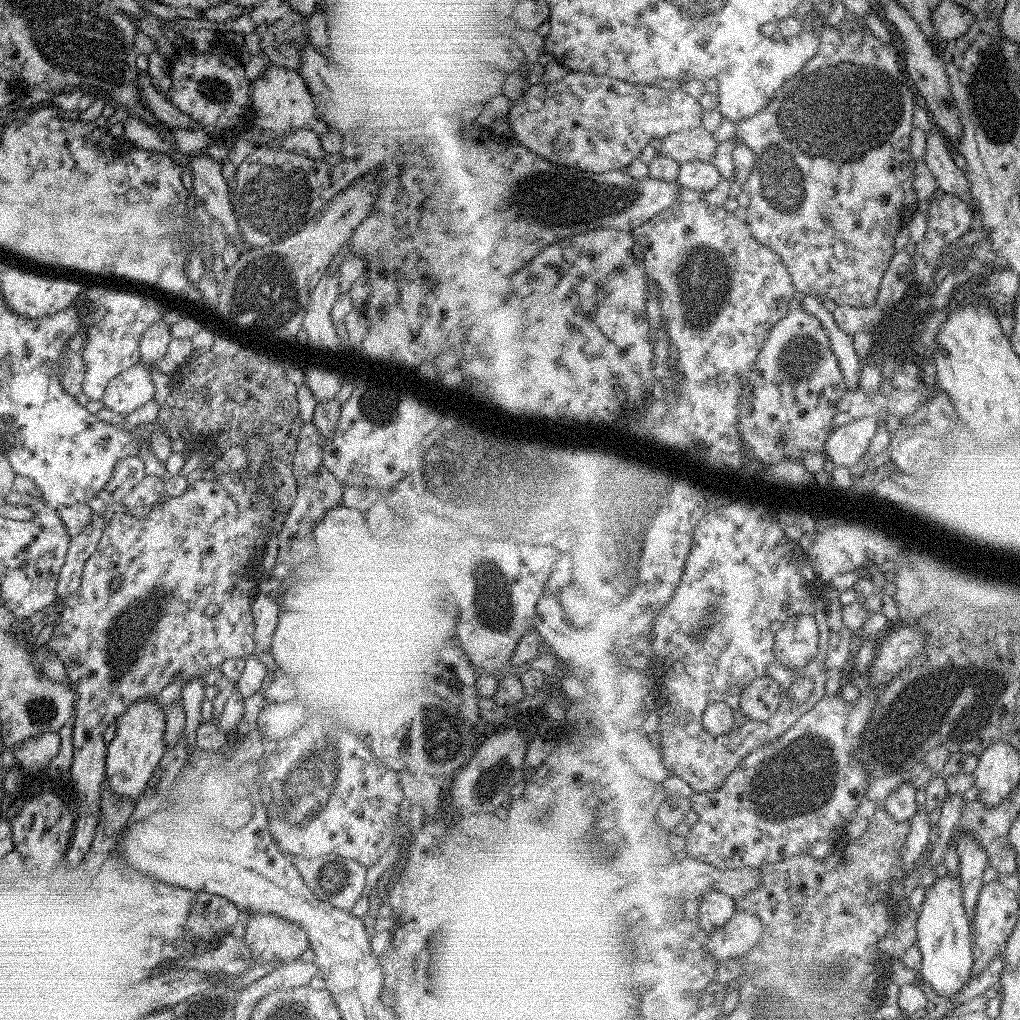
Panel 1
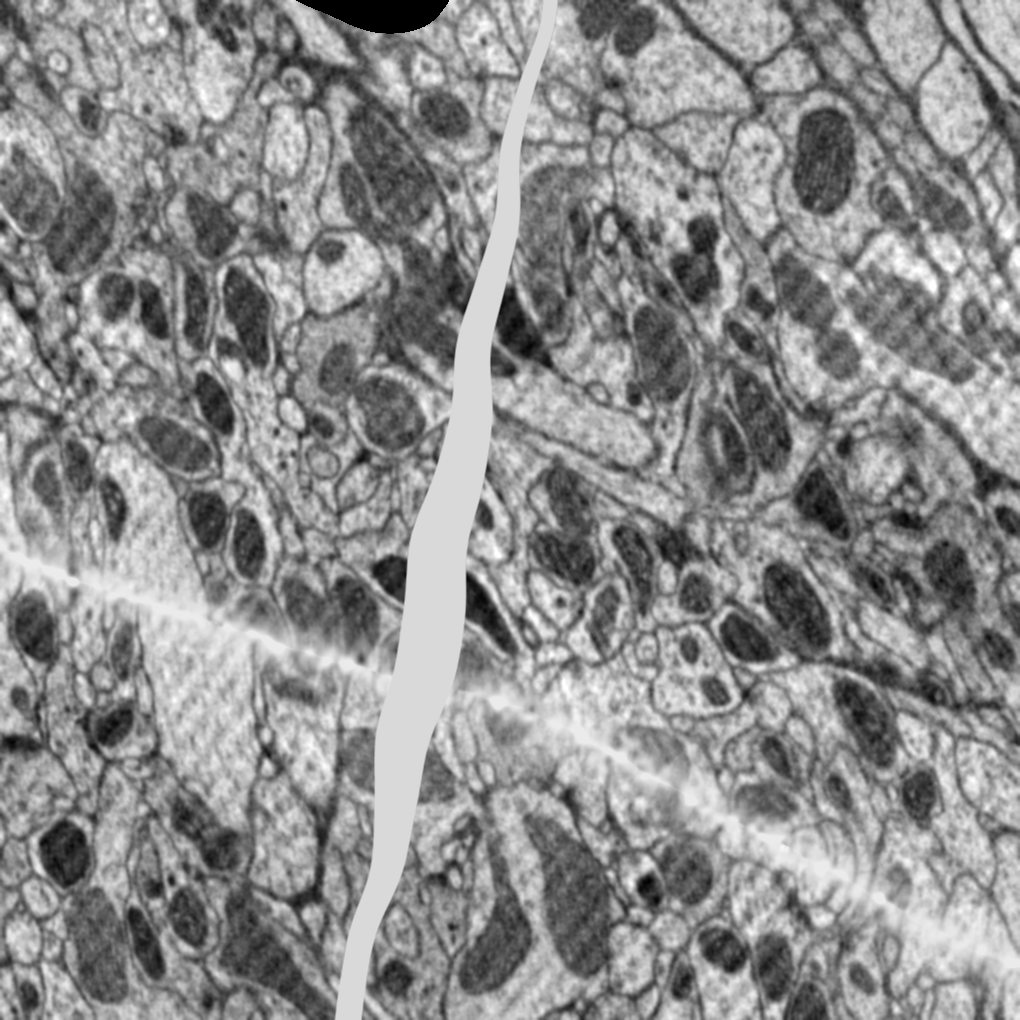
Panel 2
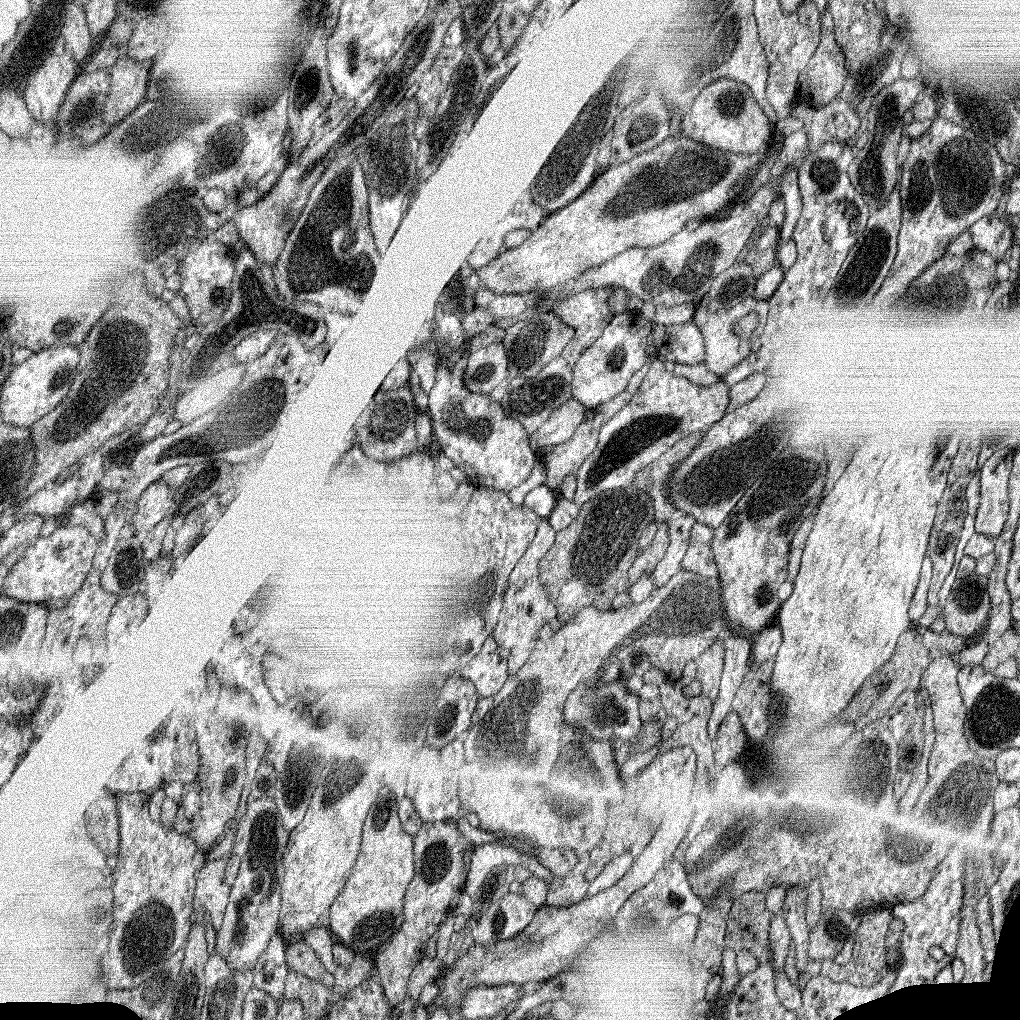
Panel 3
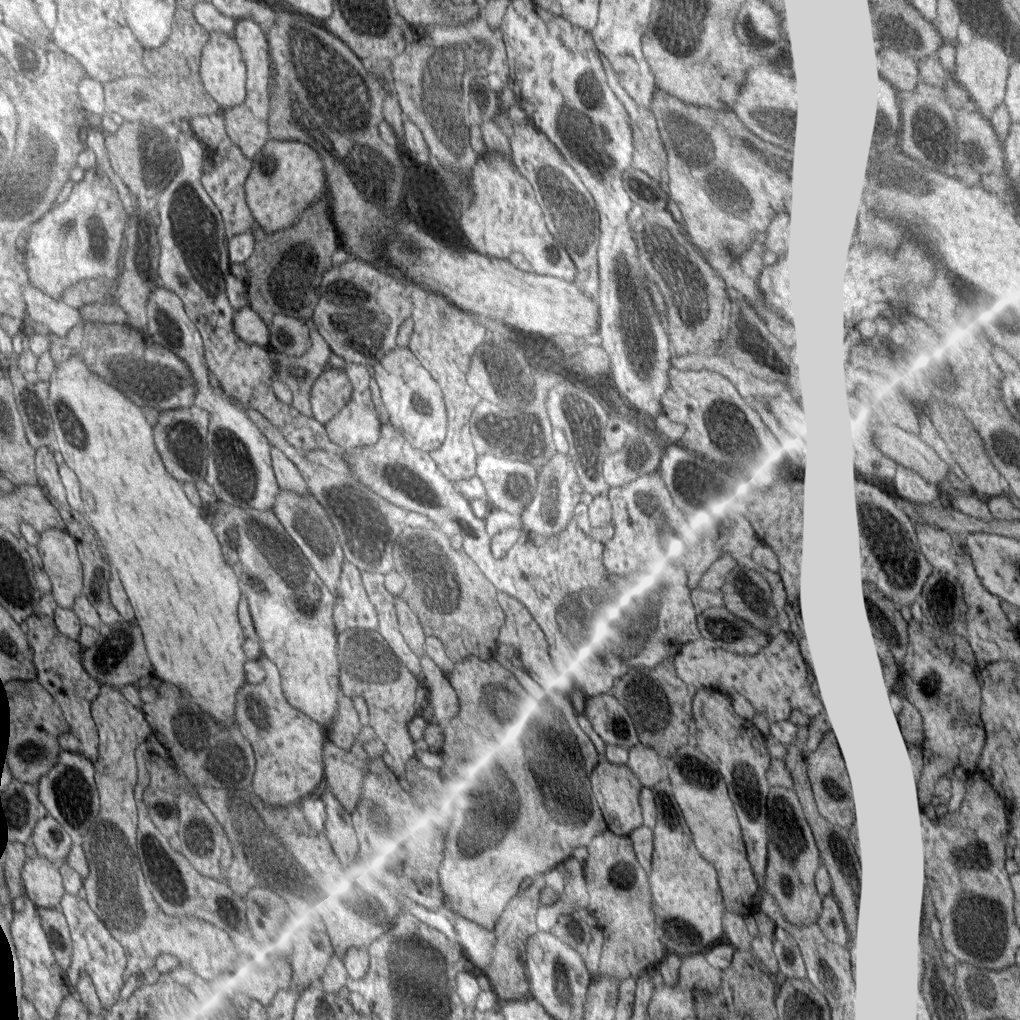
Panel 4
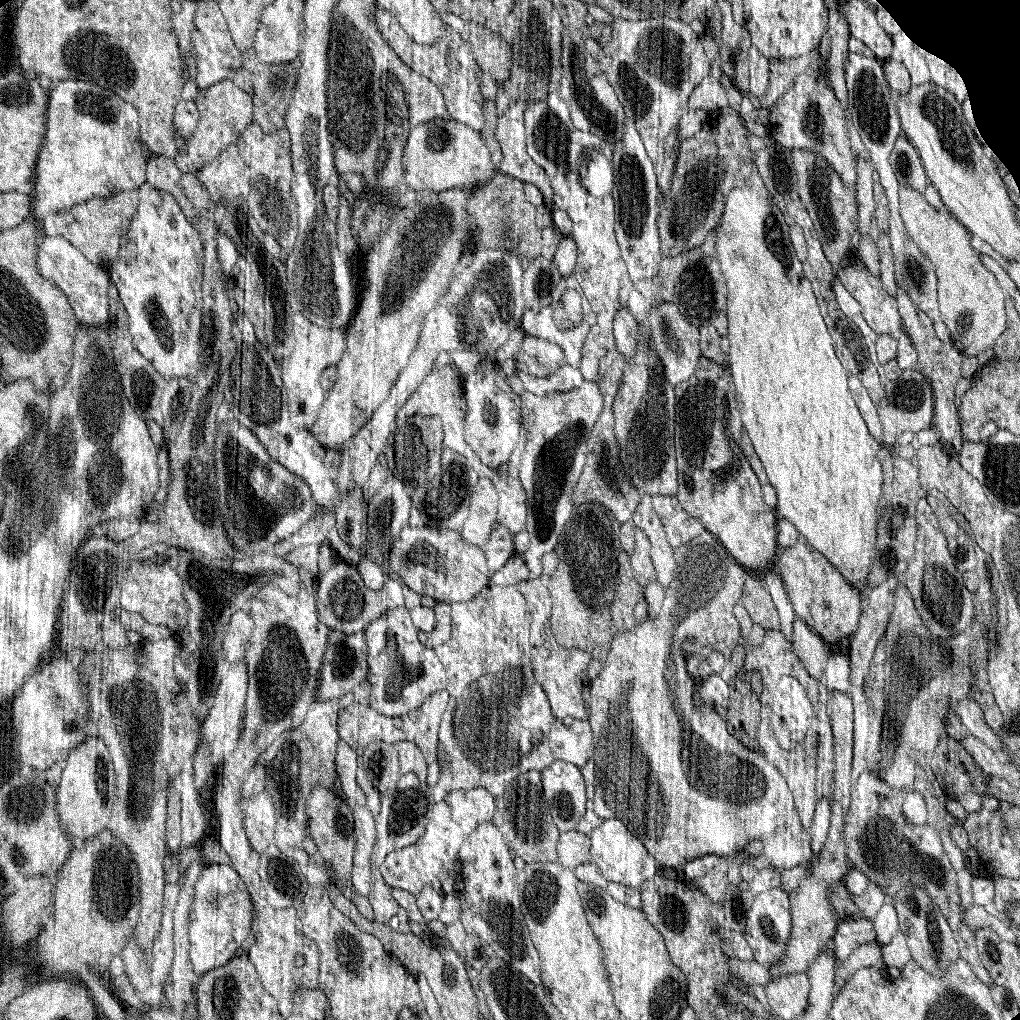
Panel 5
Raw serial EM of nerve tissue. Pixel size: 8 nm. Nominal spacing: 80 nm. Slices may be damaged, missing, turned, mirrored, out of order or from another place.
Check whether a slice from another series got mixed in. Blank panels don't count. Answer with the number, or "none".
1

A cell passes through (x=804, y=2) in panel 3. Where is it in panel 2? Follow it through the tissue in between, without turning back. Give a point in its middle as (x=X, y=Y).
(x=295, y=203)

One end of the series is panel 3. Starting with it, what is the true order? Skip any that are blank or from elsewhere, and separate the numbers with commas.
3, 5, 2, 4

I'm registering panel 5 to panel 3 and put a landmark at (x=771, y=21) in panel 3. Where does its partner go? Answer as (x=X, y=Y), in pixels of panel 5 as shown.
(x=417, y=48)

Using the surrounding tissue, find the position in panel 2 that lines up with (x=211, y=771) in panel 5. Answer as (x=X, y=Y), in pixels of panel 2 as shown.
(x=915, y=659)

